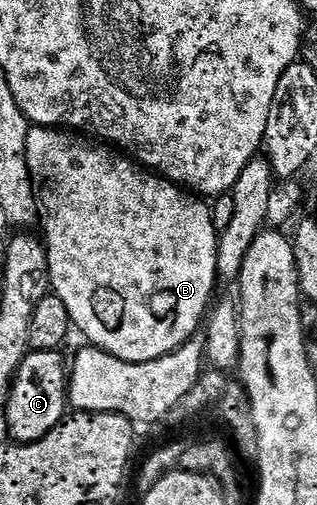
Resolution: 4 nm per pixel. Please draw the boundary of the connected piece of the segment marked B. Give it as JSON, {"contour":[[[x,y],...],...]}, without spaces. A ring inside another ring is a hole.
{"contour":[[[32,126],[27,132],[27,164],[32,181],[35,182],[41,208],[41,227],[47,230],[45,243],[119,243],[119,259],[47,259],[47,278],[50,290],[61,299],[68,309],[74,330],[84,335],[92,347],[99,347],[107,354],[120,358],[123,362],[145,363],[164,358],[186,345],[200,330],[199,322],[208,314],[212,306],[211,294],[217,288],[218,247],[220,232],[215,231],[215,219],[202,198],[185,194],[184,188],[170,179],[152,174],[150,170],[136,165],[126,154],[112,149],[99,141],[92,141],[79,133],[54,127]]]}

